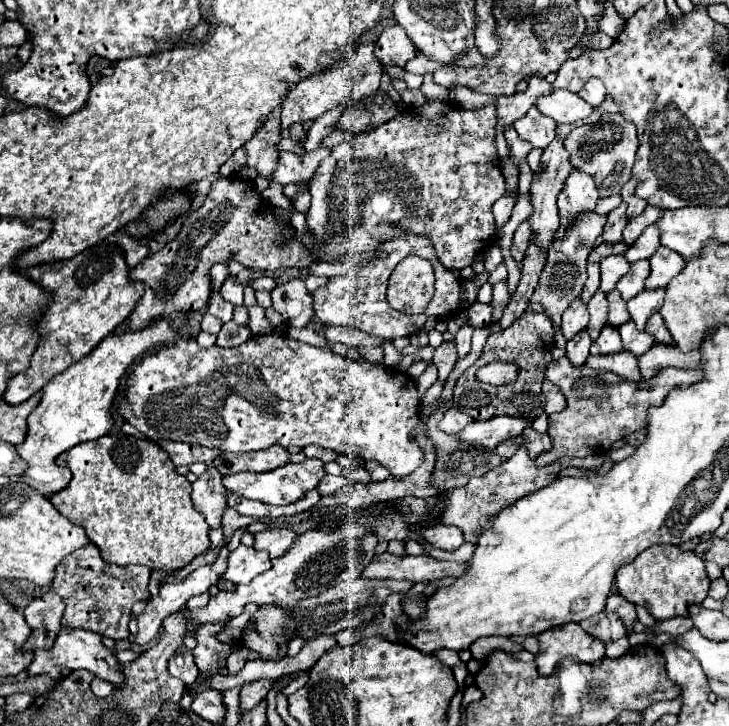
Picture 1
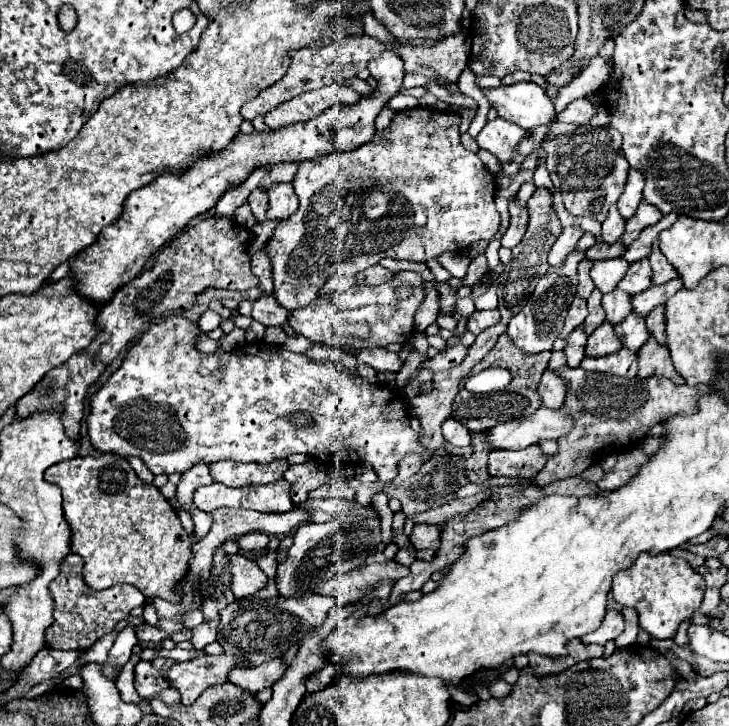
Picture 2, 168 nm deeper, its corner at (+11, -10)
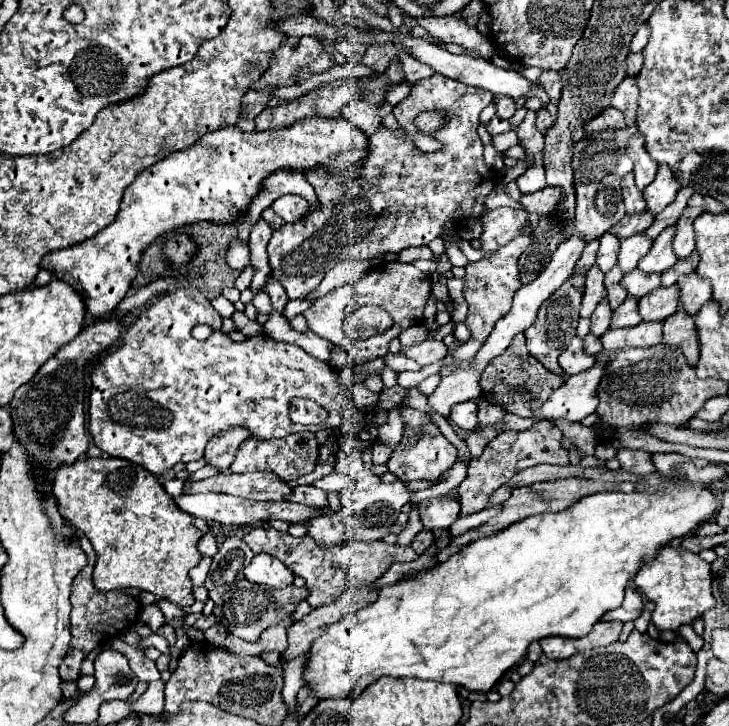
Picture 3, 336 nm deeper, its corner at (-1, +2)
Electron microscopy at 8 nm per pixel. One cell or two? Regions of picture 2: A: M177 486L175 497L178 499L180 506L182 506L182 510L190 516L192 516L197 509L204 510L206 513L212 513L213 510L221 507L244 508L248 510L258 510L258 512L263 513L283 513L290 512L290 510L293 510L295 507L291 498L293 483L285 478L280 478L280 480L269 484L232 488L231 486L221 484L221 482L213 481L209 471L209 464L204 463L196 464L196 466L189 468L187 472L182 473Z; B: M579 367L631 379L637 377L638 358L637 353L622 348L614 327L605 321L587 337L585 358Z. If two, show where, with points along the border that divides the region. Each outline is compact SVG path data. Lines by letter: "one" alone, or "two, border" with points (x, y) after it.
A: two, border (212, 480), (209, 484), (200, 486), (193, 493), (192, 502), (197, 508)
B: two, border (622, 348), (599, 357), (585, 356)

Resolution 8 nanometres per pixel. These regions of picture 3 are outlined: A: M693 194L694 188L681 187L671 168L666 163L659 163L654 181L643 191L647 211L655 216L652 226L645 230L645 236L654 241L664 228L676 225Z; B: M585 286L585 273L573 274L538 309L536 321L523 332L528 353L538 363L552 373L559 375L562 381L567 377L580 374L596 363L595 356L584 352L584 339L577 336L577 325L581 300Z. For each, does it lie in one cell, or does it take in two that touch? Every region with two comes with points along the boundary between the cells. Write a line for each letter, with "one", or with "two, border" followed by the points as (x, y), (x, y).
A: two, border (680, 186), (673, 200), (655, 216)
B: two, border (576, 336), (567, 344), (558, 357), (558, 364), (567, 376)

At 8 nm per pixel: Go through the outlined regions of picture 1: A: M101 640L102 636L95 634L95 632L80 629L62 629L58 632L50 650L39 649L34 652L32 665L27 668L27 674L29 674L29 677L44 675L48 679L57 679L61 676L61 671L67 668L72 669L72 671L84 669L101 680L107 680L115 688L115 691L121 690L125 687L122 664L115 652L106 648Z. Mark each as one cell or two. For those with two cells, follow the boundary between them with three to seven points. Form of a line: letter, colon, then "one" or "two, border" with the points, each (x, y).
A: one

